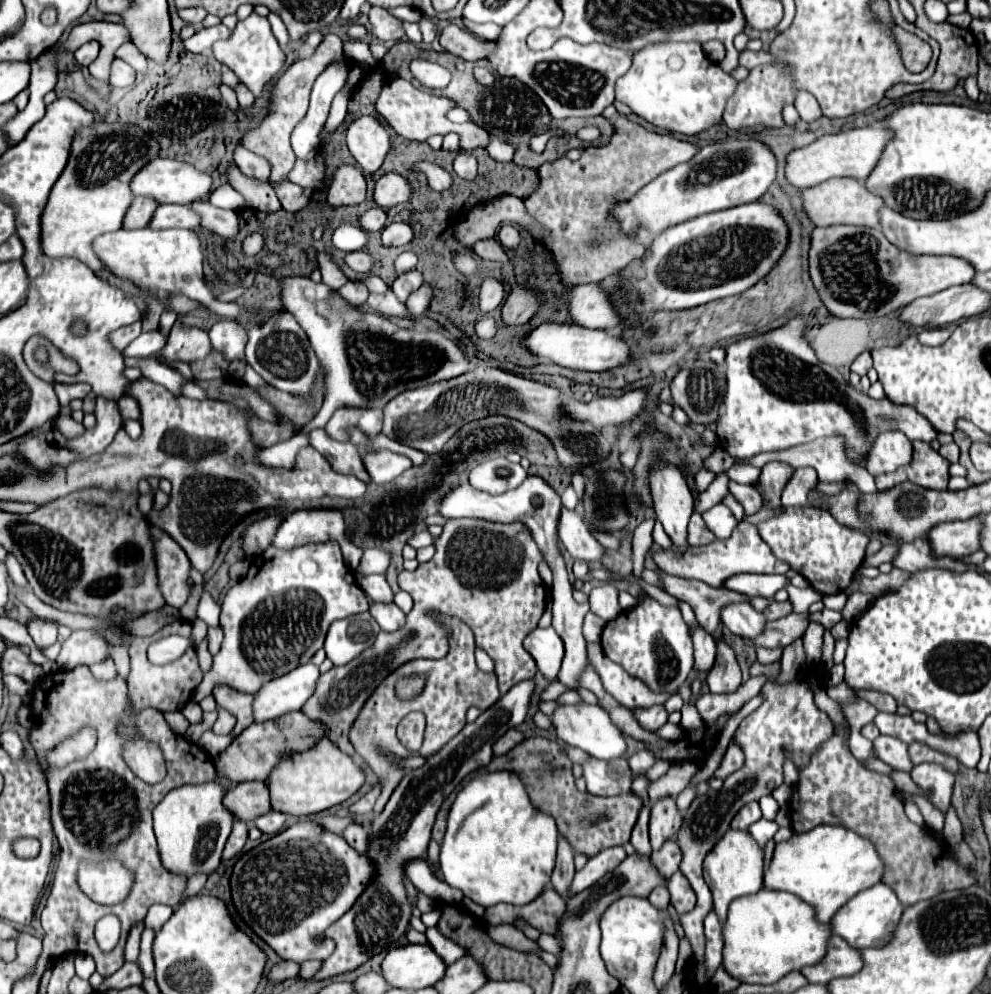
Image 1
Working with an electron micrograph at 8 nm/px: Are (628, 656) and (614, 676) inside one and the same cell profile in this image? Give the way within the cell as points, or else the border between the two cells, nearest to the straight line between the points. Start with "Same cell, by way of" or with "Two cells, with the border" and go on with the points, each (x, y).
Two cells, with the border (599, 642), (605, 656), (609, 660), (616, 662), (619, 666), (622, 666), (622, 669), (627, 674), (640, 678), (654, 691), (673, 692)

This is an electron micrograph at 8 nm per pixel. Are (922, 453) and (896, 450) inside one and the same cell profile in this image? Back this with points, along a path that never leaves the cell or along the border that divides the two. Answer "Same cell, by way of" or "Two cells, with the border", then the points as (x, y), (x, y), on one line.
Two cells, with the border (875, 477), (881, 477), (883, 474), (893, 473), (895, 470), (908, 466), (913, 461), (912, 443)

